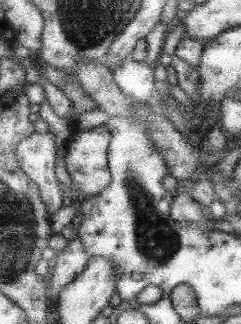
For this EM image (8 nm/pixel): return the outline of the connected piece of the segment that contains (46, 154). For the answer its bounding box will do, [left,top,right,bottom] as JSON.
[18,130,65,215]

